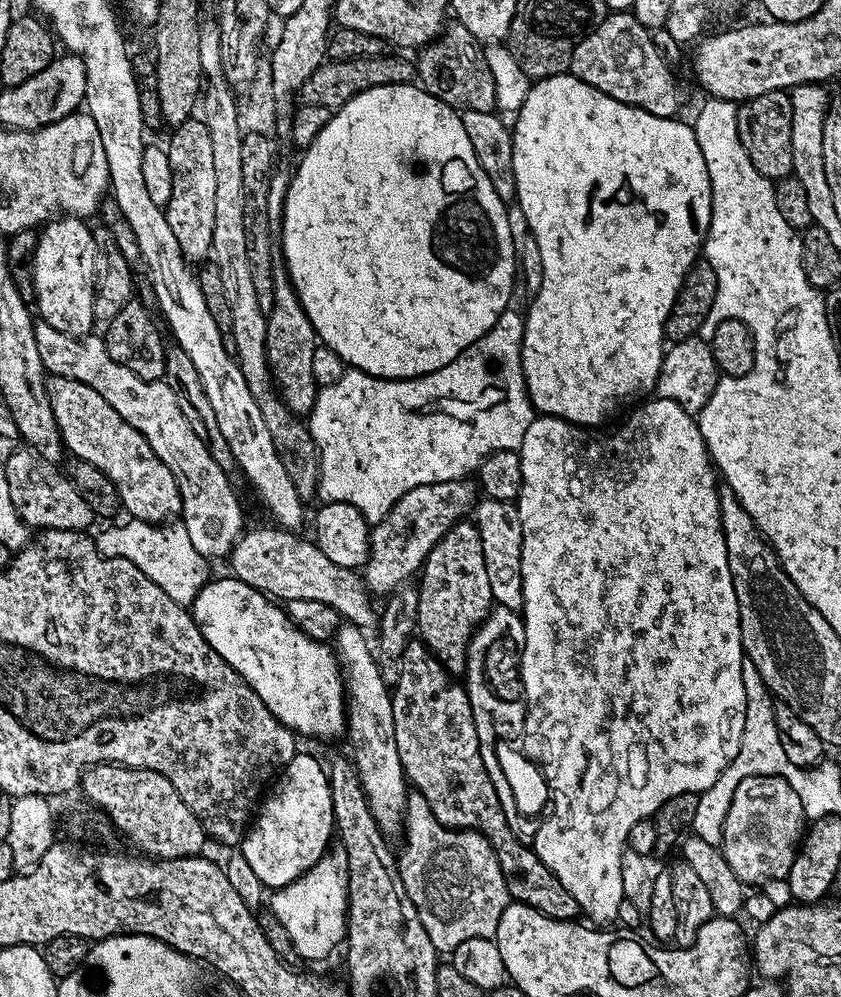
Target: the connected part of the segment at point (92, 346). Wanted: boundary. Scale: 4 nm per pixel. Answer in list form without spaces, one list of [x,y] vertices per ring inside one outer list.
[[[43,322],[35,327],[34,342],[38,342],[38,354],[42,354],[45,373],[90,386],[90,390],[102,394],[112,409],[126,423],[134,426],[134,430],[138,430],[146,442],[150,442],[150,450],[162,458],[180,487],[179,515],[186,534],[190,534],[190,542],[194,542],[194,550],[206,558],[227,557],[246,528],[244,512],[236,497],[239,496],[237,489],[232,488],[226,474],[211,458],[201,439],[190,430],[167,382],[164,379],[143,380],[134,374],[134,370],[126,370],[126,366],[114,362],[99,335],[77,338],[62,330],[54,330],[54,326]]]

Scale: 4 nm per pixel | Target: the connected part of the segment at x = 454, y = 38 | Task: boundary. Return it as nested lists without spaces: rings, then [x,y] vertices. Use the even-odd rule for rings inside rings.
[[[449,23],[436,39],[419,49],[417,56],[420,57],[415,57],[419,87],[461,113],[466,110],[496,112],[494,76],[484,51],[481,41],[476,40],[464,24]]]

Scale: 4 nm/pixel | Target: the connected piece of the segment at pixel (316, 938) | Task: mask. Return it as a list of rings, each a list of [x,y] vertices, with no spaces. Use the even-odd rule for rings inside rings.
[[[336,846],[325,852],[324,857],[310,870],[306,870],[294,882],[290,882],[284,888],[275,889],[270,909],[278,916],[278,919],[286,926],[287,933],[294,944],[301,961],[322,960],[330,955],[336,947],[343,945],[346,940],[348,927],[348,859],[344,849]]]

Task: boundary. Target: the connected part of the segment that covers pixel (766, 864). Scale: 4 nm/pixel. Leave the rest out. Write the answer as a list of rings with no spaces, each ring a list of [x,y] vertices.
[[[783,776],[742,778],[726,814],[722,851],[745,885],[760,886],[765,880],[788,877],[805,831],[803,804]]]

